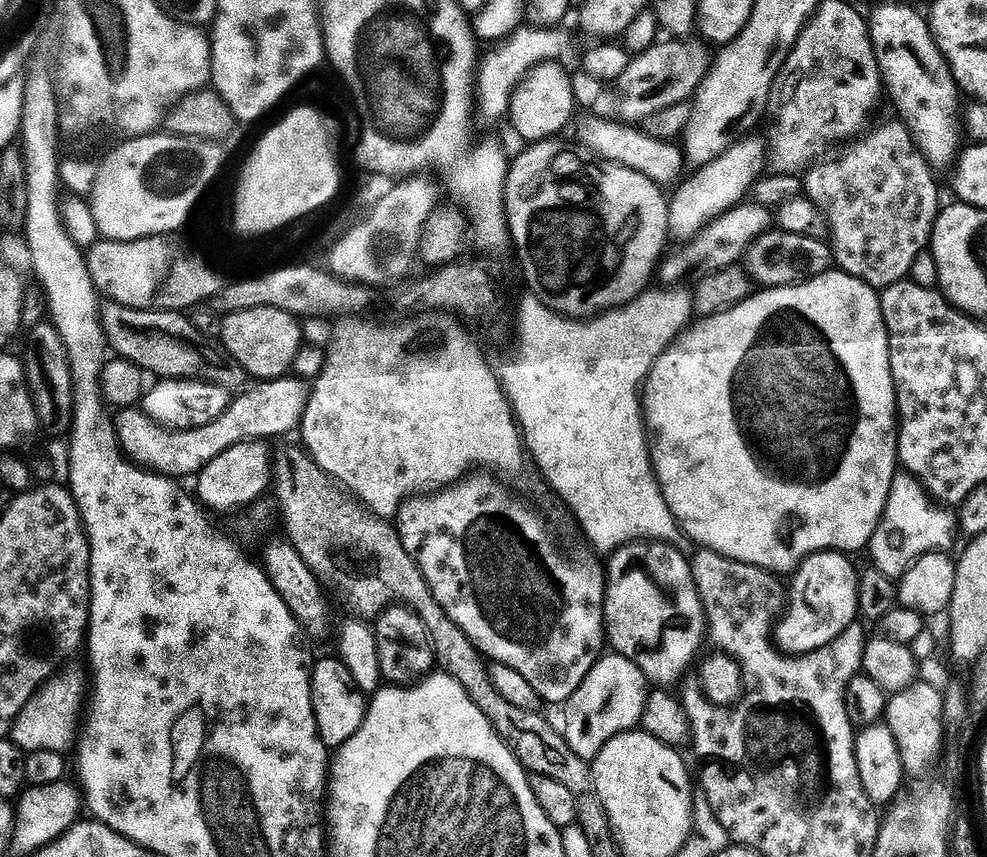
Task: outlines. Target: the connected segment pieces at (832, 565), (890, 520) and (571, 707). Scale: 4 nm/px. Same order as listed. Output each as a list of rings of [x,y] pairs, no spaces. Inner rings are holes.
[[[816,552],[813,556],[808,556],[804,559],[804,563],[800,565],[799,568],[795,569],[794,577],[796,576],[796,581],[793,582],[792,588],[790,584],[790,599],[786,604],[786,615],[779,621],[774,632],[776,635],[777,643],[783,651],[789,654],[803,654],[806,652],[813,652],[814,650],[826,646],[827,644],[833,644],[838,637],[844,633],[850,625],[857,623],[858,613],[860,607],[858,606],[858,586],[860,585],[860,577],[858,575],[858,568],[855,568],[851,564],[849,557],[843,552]]]
[[[898,474],[892,479],[892,489],[884,507],[884,517],[872,535],[871,563],[882,574],[899,578],[918,558],[928,552],[951,549],[952,535],[957,535],[958,524],[947,507],[937,506],[928,489],[911,474]]]
[[[619,654],[604,656],[589,667],[586,678],[578,690],[562,706],[565,742],[578,754],[578,758],[593,761],[596,755],[614,738],[623,732],[631,732],[643,721],[644,707],[648,701],[650,682],[644,672],[630,658]]]

